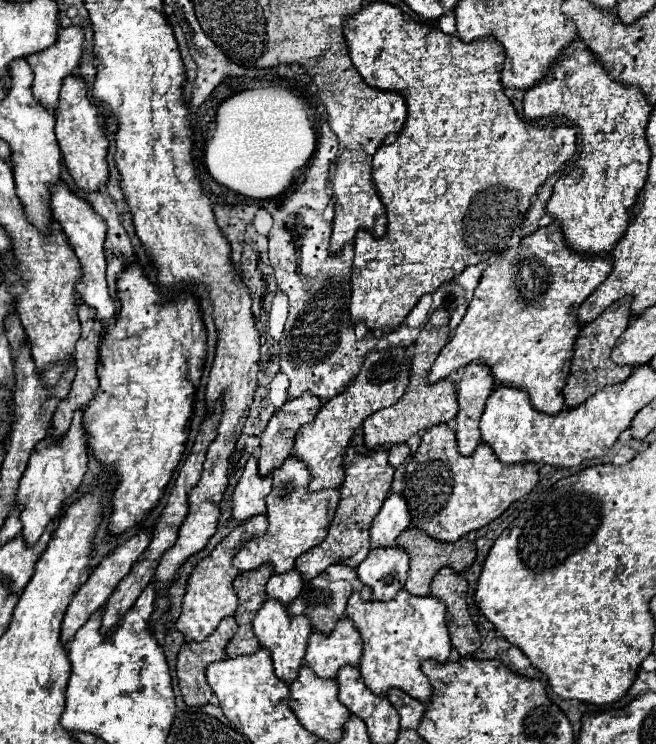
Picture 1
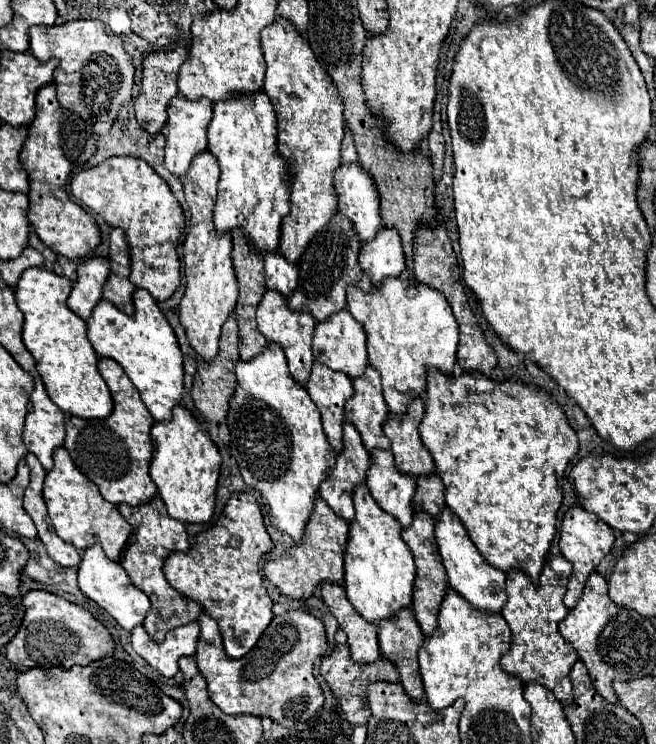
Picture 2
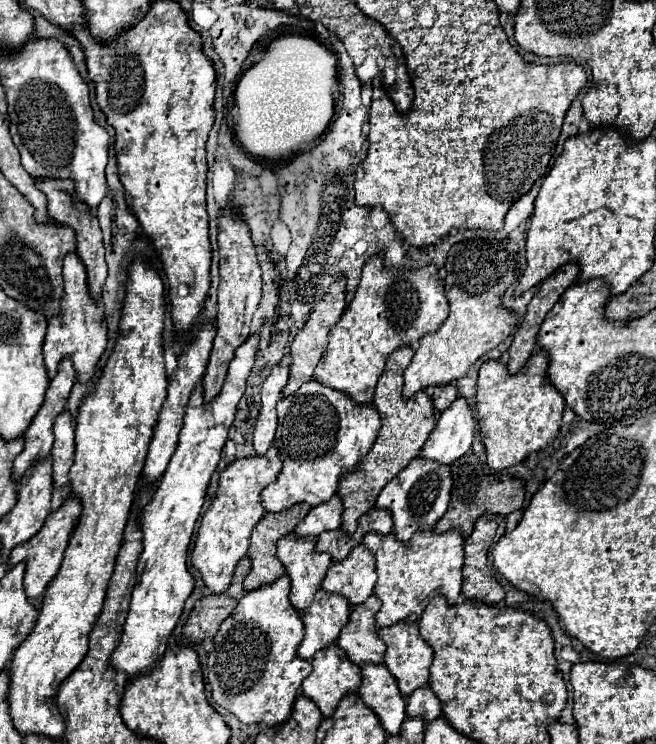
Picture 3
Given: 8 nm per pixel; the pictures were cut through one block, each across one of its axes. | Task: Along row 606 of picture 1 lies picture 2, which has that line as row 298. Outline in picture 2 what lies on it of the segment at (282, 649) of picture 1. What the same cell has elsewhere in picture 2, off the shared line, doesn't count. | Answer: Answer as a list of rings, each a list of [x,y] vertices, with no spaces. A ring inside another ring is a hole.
[[[266,290],[258,308],[256,308],[256,322],[258,322],[258,330],[266,336],[268,342],[276,342],[276,344],[282,346],[286,360],[288,360],[290,374],[294,376],[294,380],[298,380],[304,386],[306,380],[310,378],[310,368],[312,368],[312,362],[314,362],[312,336],[314,336],[316,320],[310,316],[310,312],[306,308],[300,308],[300,310],[288,308],[286,298],[280,296],[280,292]]]

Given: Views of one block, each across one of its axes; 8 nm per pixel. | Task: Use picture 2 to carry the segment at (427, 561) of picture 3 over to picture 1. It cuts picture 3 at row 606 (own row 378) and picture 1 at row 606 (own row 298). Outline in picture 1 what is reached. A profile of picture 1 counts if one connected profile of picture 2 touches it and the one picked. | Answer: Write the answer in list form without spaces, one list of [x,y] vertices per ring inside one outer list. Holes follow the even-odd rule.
[[[400,590],[390,602],[370,600],[364,602],[358,594],[352,594],[346,606],[346,616],[358,628],[364,652],[360,658],[360,672],[364,684],[374,692],[386,696],[388,688],[400,688],[412,698],[430,698],[432,686],[420,670],[422,660],[446,662],[452,650],[448,626],[446,626],[446,604],[434,596],[414,596]]]

